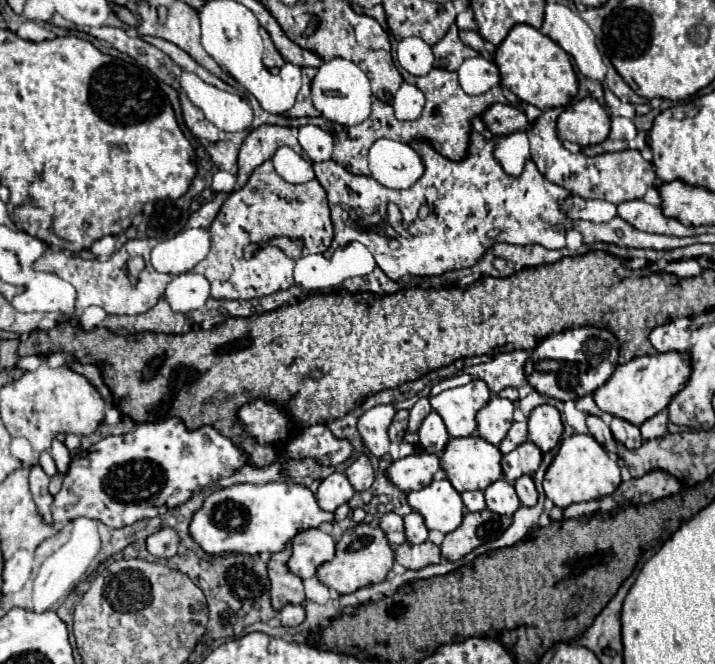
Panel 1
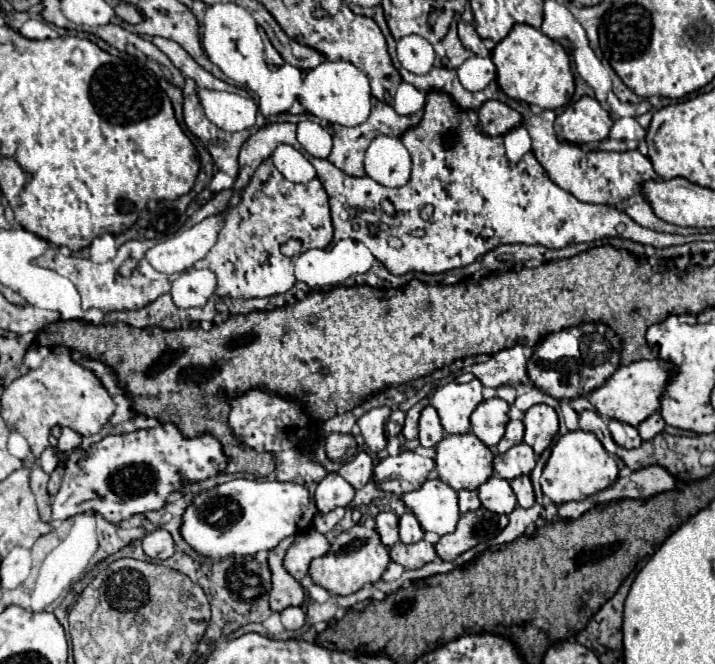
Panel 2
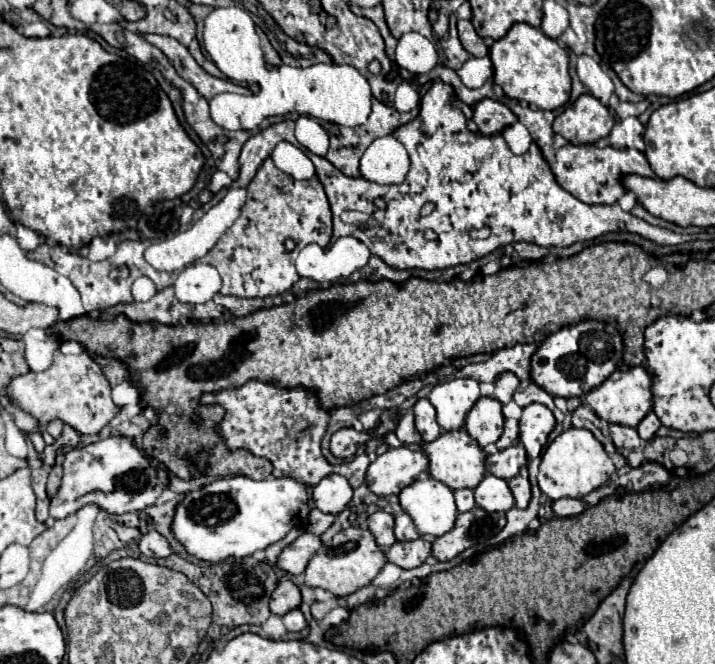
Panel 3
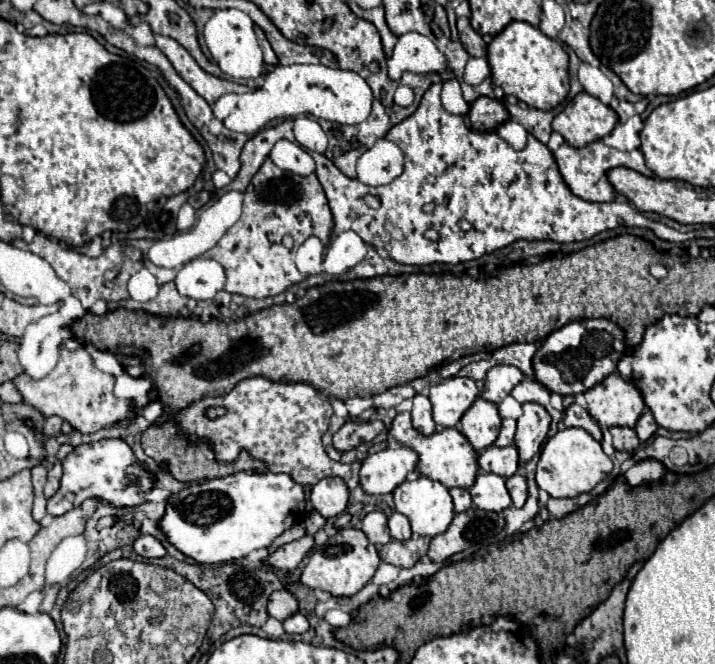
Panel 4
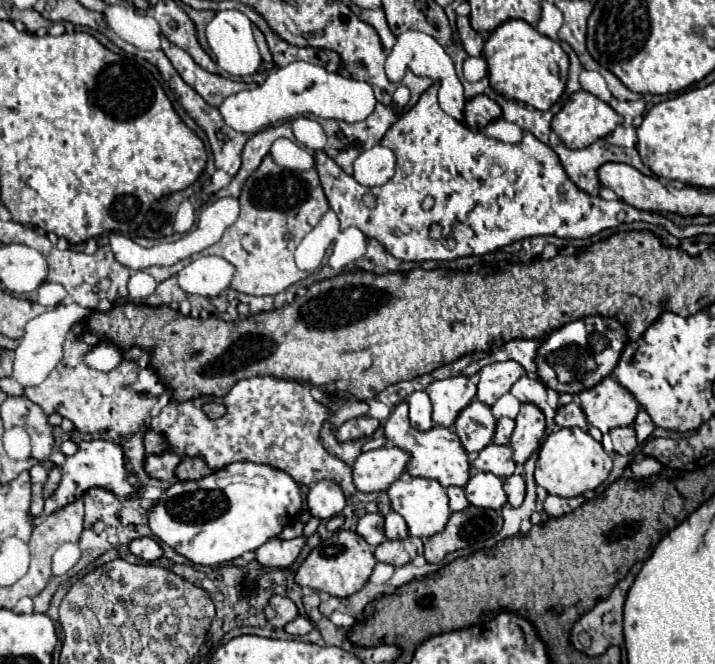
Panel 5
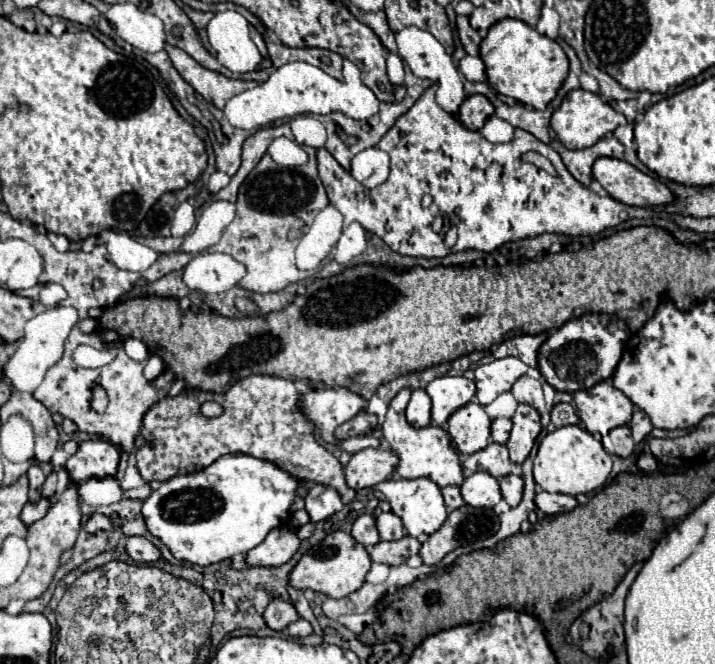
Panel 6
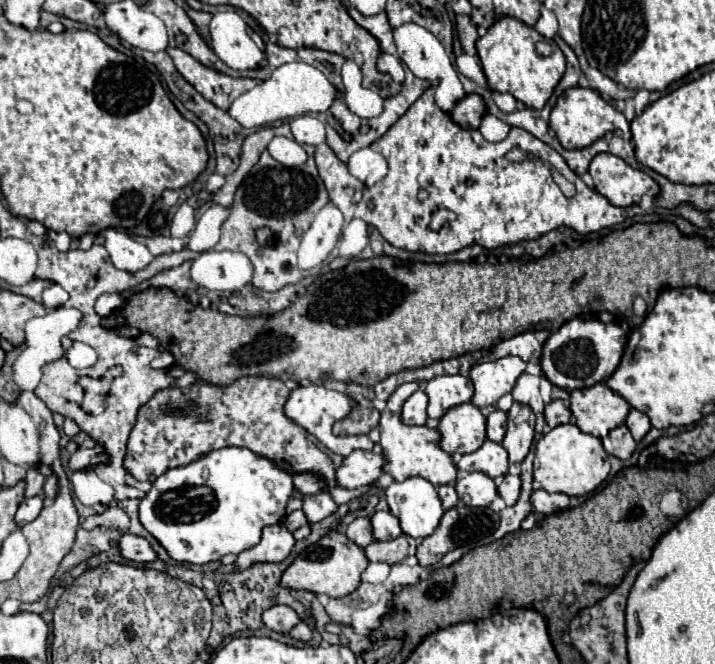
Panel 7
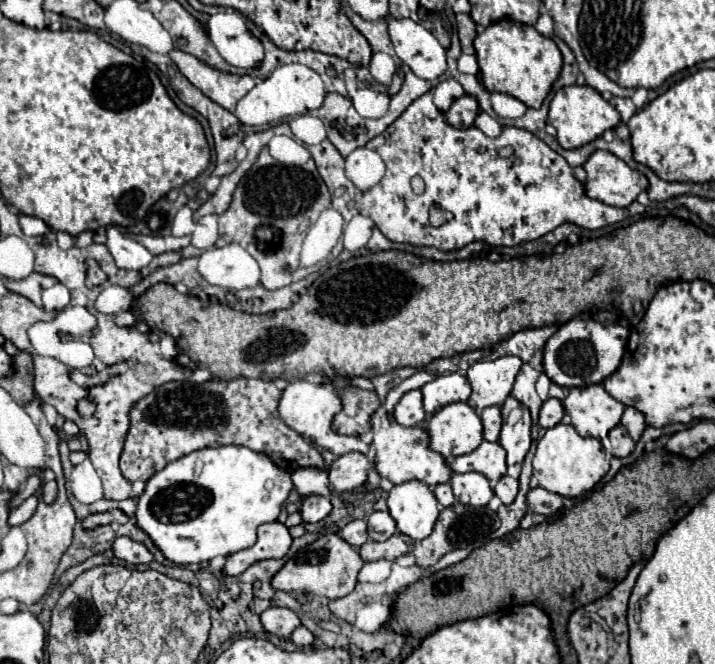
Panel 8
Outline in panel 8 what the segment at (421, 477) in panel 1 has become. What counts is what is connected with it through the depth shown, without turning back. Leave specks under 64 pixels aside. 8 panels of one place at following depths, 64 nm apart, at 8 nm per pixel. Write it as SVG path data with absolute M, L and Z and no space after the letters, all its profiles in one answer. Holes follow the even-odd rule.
M350 452L340 456L330 466L328 478L336 492L348 492L348 490L356 490L364 486L370 470L374 470L374 462L368 456L360 452Z

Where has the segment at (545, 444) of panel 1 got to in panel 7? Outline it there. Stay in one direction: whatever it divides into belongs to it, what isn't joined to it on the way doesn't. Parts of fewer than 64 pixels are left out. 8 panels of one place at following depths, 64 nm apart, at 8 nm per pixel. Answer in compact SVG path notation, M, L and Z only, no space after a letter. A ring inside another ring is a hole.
M514 402L512 410L508 412L508 430L506 430L506 436L502 440L502 446L510 454L508 460L514 464L520 464L526 458L526 454L530 452L532 440L534 440L534 422L536 422L534 414L530 412L530 416L522 422L516 420L520 416L522 408L524 408L522 404Z

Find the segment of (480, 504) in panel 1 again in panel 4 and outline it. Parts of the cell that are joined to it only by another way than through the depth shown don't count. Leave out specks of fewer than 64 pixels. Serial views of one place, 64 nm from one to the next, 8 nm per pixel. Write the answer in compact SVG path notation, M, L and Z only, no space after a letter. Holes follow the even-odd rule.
M450 488L450 496L454 500L454 512L466 512L472 506L472 496L466 488Z

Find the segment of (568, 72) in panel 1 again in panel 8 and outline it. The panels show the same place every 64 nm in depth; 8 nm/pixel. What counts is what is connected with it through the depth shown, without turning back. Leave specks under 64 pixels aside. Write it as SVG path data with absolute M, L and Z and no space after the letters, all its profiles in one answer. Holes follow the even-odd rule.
M502 18L490 24L482 34L476 36L474 48L484 88L488 92L510 94L530 108L542 106L564 64L558 46L550 38L540 36L534 26L516 22L512 18Z

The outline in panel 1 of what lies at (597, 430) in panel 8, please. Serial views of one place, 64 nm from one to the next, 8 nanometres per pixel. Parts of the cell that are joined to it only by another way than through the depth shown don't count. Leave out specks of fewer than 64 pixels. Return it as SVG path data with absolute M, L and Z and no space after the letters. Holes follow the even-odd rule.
M670 350L656 356L638 356L618 366L610 376L610 380L602 384L592 396L602 412L640 426L648 418L666 410L672 398L688 384L690 376L692 376L692 360L682 352Z

